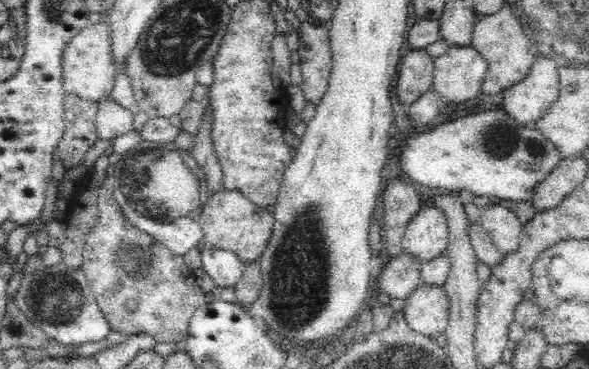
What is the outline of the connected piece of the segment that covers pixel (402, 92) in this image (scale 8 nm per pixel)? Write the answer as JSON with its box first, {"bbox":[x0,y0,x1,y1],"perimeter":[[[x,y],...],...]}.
{"bbox":[396,48,434,107],"perimeter":[[[412,48],[400,59],[396,94],[407,107],[425,93],[434,79],[434,57],[426,48]]]}

